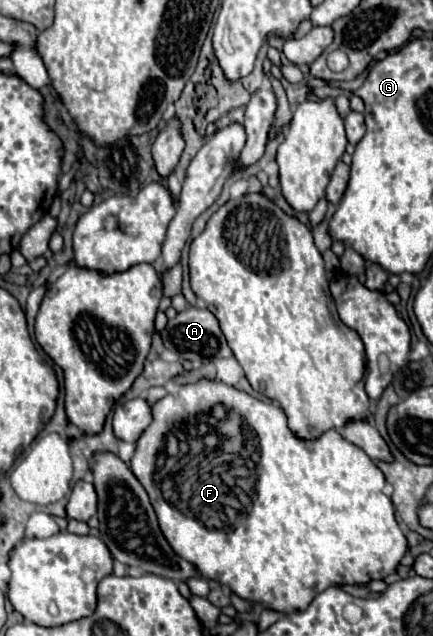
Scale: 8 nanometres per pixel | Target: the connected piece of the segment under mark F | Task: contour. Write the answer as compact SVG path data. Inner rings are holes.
M200 379L196 383L182 385L176 393L168 393L166 397L156 401L152 405L152 423L144 429L144 433L136 441L136 453L130 461L130 467L134 469L134 475L138 477L138 481L144 485L144 489L150 497L150 503L154 505L154 511L158 515L158 523L162 525L164 537L168 539L172 549L182 559L196 565L196 569L200 571L202 577L224 583L242 599L262 603L264 607L270 607L276 611L288 613L288 611L306 609L306 605L314 599L314 595L318 595L320 591L324 591L332 585L338 585L338 583L354 585L354 583L368 583L374 579L384 579L386 575L396 571L396 567L400 565L400 559L406 553L406 537L394 519L394 505L392 505L390 497L384 493L384 485L386 485L384 473L372 463L370 457L366 457L366 453L362 453L362 449L358 449L358 445L350 445L350 441L346 441L336 429L328 429L326 433L322 433L320 437L310 439L310 441L300 439L288 429L286 415L280 405L254 399L252 395L238 391L222 381ZM216 405L230 411L232 417L236 415L234 421L238 419L238 423L246 423L248 431L252 435L246 439L230 439L226 435L226 429L228 429L228 427L224 427L226 423L216 423L212 417L212 407L216 407Z

